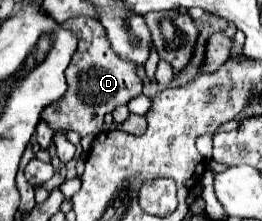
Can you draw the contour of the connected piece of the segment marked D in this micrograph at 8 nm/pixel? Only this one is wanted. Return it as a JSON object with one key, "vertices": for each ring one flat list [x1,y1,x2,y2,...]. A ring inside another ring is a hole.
{"vertices":[[69,18,67,22,61,24,65,30,71,30,77,36,77,50,73,54,71,66,67,68,67,94,63,98,59,98,59,102,53,102,51,106,47,106,47,110,43,110,41,118,53,128,53,130,75,130,79,136,87,136,87,134,99,134,103,130,103,118,105,114,113,112,117,106,127,104,131,98,139,96,143,90,143,82,137,74,137,66,135,62,127,62,123,58,119,58,113,50,111,44,107,42,107,34,101,26,99,20,95,18]]}

